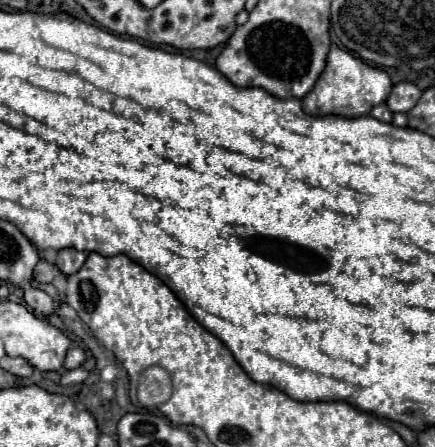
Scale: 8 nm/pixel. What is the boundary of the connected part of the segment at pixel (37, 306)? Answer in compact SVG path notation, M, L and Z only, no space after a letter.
M34 287L26 289L24 291L24 301L36 315L52 315L52 313L56 313L56 305L54 305L52 297L46 295L40 289L34 289Z

